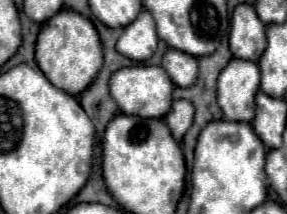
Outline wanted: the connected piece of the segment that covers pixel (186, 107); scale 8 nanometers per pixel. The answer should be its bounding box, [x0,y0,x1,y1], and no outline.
[165,99,195,141]

